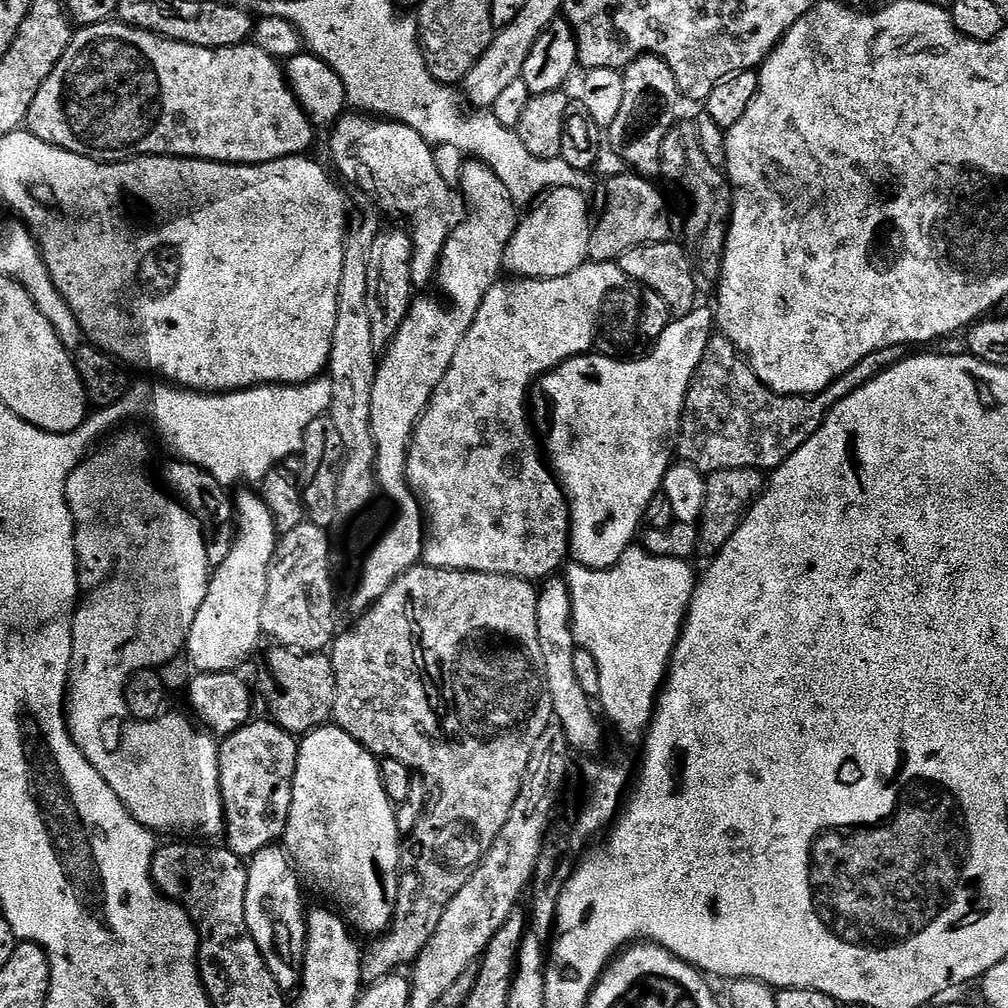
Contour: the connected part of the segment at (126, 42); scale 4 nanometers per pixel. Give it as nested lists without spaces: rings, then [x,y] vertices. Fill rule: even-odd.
[[[123,22],[112,23],[81,27],[73,35],[72,41],[64,47],[60,61],[52,67],[52,72],[31,97],[26,108],[26,128],[37,140],[101,162],[123,162],[142,156],[178,156],[185,160],[210,160],[213,164],[265,164],[309,151],[307,148],[312,144],[314,125],[307,115],[298,111],[281,65],[262,50],[258,50],[255,43],[245,42],[235,48],[199,48],[180,44],[177,40],[166,40],[152,35],[151,32],[141,32],[139,28],[130,28]]]

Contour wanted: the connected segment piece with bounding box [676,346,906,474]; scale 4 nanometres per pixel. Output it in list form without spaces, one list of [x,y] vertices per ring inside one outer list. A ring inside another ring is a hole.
[[[890,346],[881,352],[870,354],[858,366],[854,366],[846,374],[842,374],[829,388],[815,396],[777,396],[771,392],[759,378],[752,373],[751,368],[743,359],[736,358],[733,364],[728,364],[724,356],[705,354],[692,375],[687,392],[682,399],[682,411],[678,416],[680,433],[676,436],[676,452],[681,461],[696,468],[701,474],[711,474],[718,470],[731,468],[754,468],[757,470],[775,470],[801,448],[812,433],[820,427],[828,411],[839,400],[846,398],[854,390],[858,390],[866,382],[870,382],[887,368],[893,368],[899,360],[905,359],[905,346]]]

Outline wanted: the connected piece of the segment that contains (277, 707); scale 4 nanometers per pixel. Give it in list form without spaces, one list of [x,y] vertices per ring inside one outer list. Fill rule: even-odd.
[[[324,654],[280,655],[284,656],[273,662],[272,669],[261,674],[260,692],[268,703],[271,723],[283,732],[300,738],[329,723],[329,706],[332,702],[329,657]]]

